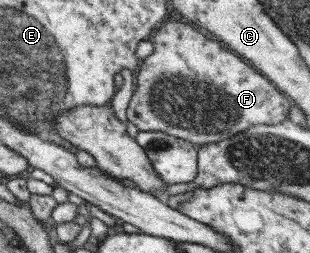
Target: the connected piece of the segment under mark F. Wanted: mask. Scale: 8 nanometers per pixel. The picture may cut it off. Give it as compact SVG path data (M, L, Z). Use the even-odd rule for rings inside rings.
M166 22L161 25L161 28L155 33L155 37L152 40L155 50L151 55L142 60L142 66L137 73L137 87L134 92L132 101L130 102L129 109L127 110L128 121L136 125L139 132L141 131L159 131L166 135L177 136L178 139L195 143L196 145L206 143L216 143L222 141L227 137L236 135L241 131L250 129L254 125L259 123L265 123L266 125L280 123L287 119L288 110L294 103L277 90L262 74L257 72L252 66L250 66L245 60L242 60L238 55L231 51L224 51L218 43L214 41L208 41L204 35L200 35L196 29L192 29L192 26L184 25L181 22Z

